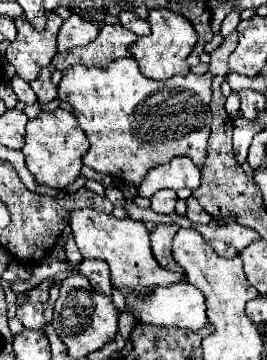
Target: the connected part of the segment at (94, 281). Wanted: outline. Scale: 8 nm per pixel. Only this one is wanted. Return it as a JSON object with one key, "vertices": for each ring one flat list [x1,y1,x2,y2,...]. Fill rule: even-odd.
{"vertices":[[83,259,79,265,79,273,85,275,91,287,101,295,111,295,111,281,109,281,109,267,105,261,87,261]]}

